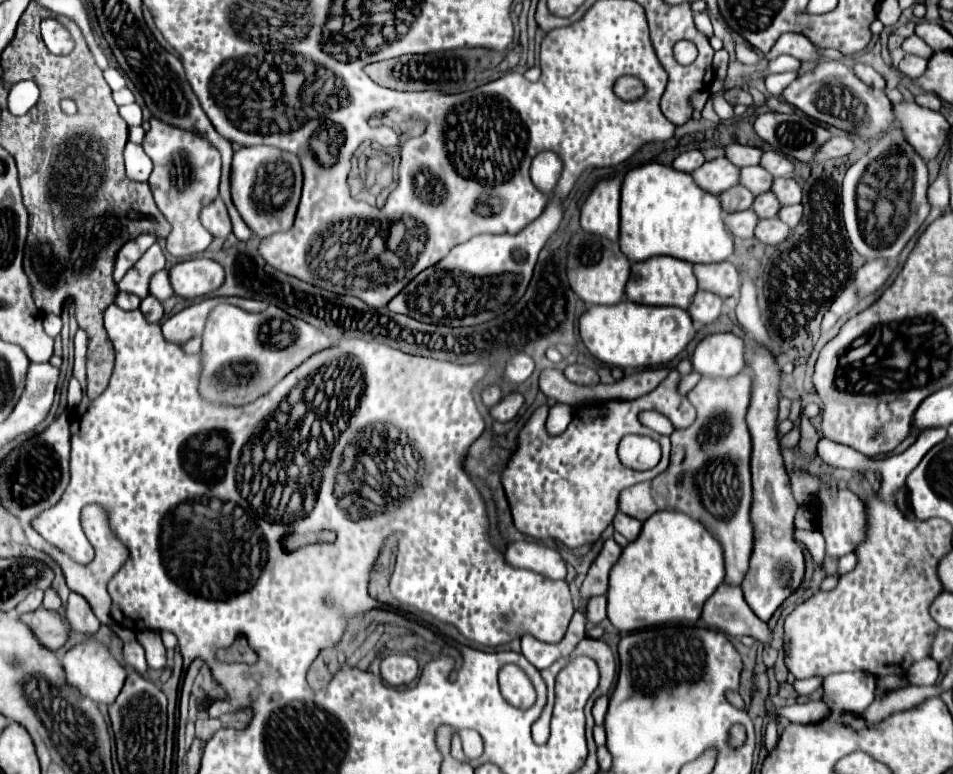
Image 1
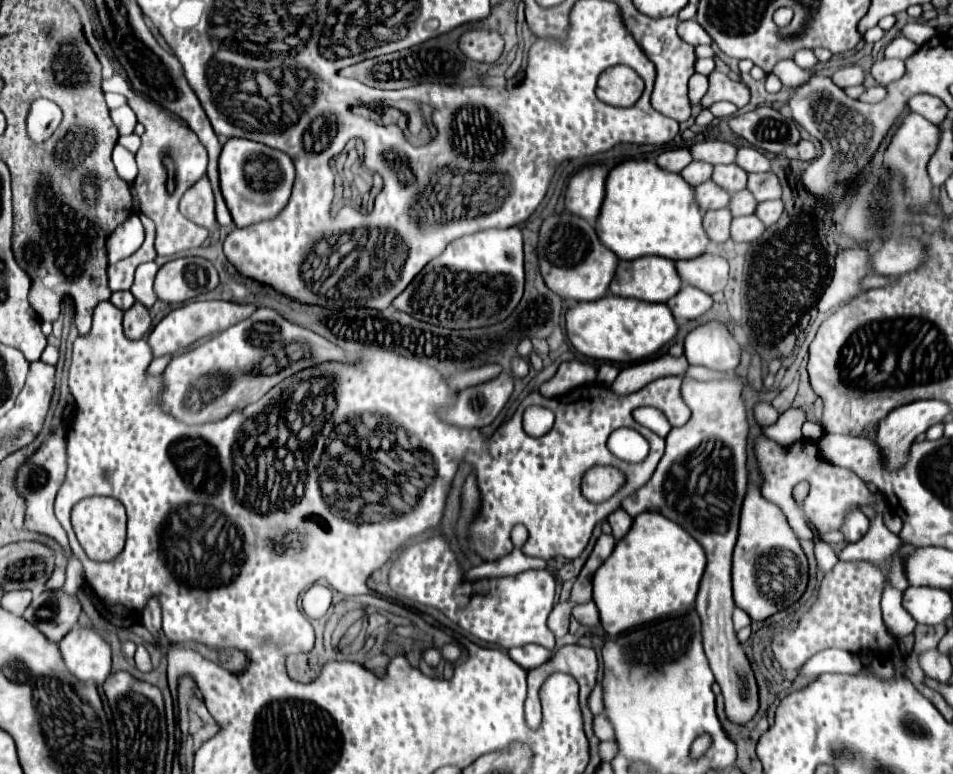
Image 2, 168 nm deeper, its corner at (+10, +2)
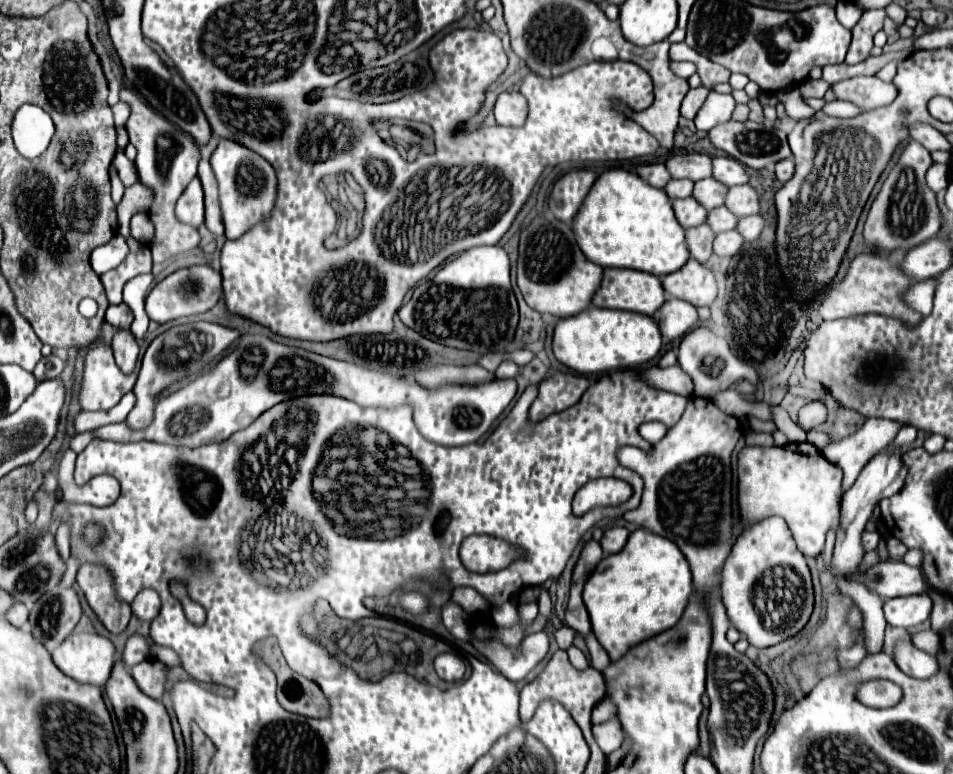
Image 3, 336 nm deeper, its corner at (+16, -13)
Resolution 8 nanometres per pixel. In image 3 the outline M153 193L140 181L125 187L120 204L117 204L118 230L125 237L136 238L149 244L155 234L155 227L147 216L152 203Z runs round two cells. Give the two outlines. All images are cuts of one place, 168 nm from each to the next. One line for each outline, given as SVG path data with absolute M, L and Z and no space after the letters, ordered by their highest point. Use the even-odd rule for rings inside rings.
M140 181L125 187L120 204L117 204L118 230L125 237L130 237L130 221L134 214L147 213L152 203L153 193Z
M147 213L134 214L130 221L130 235L145 244L149 244L155 234L155 227Z

